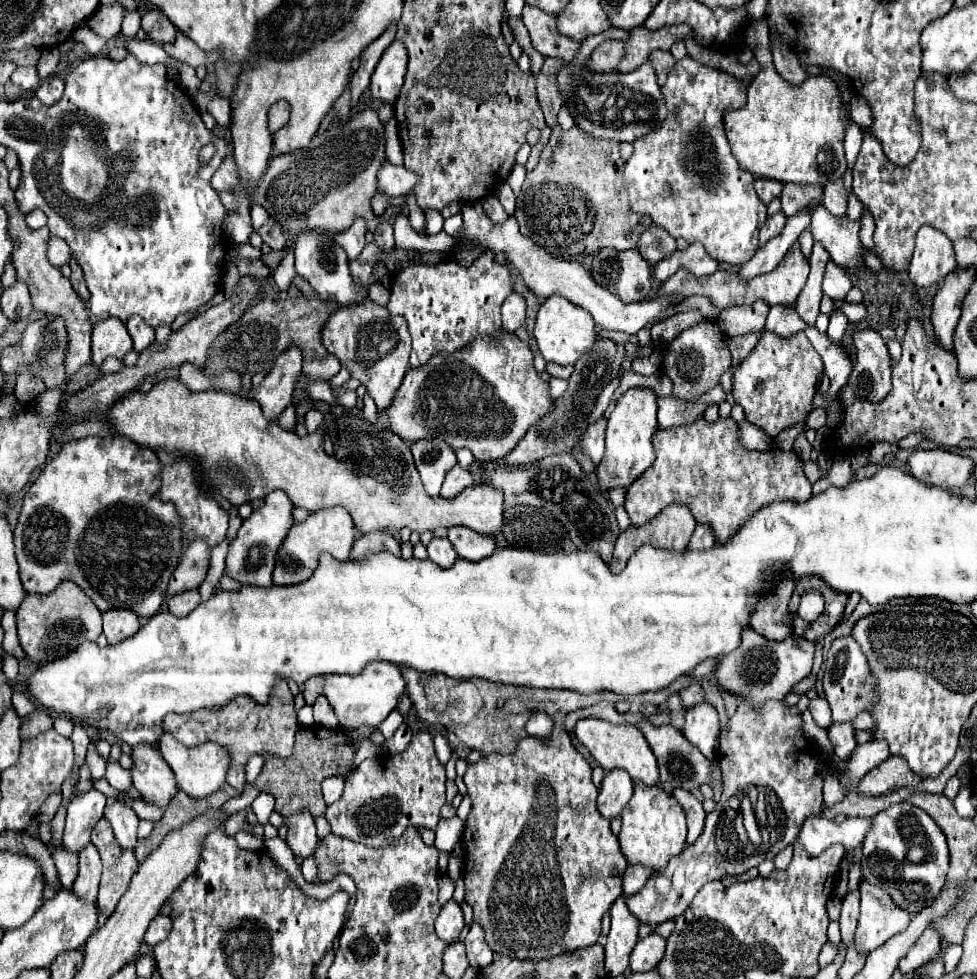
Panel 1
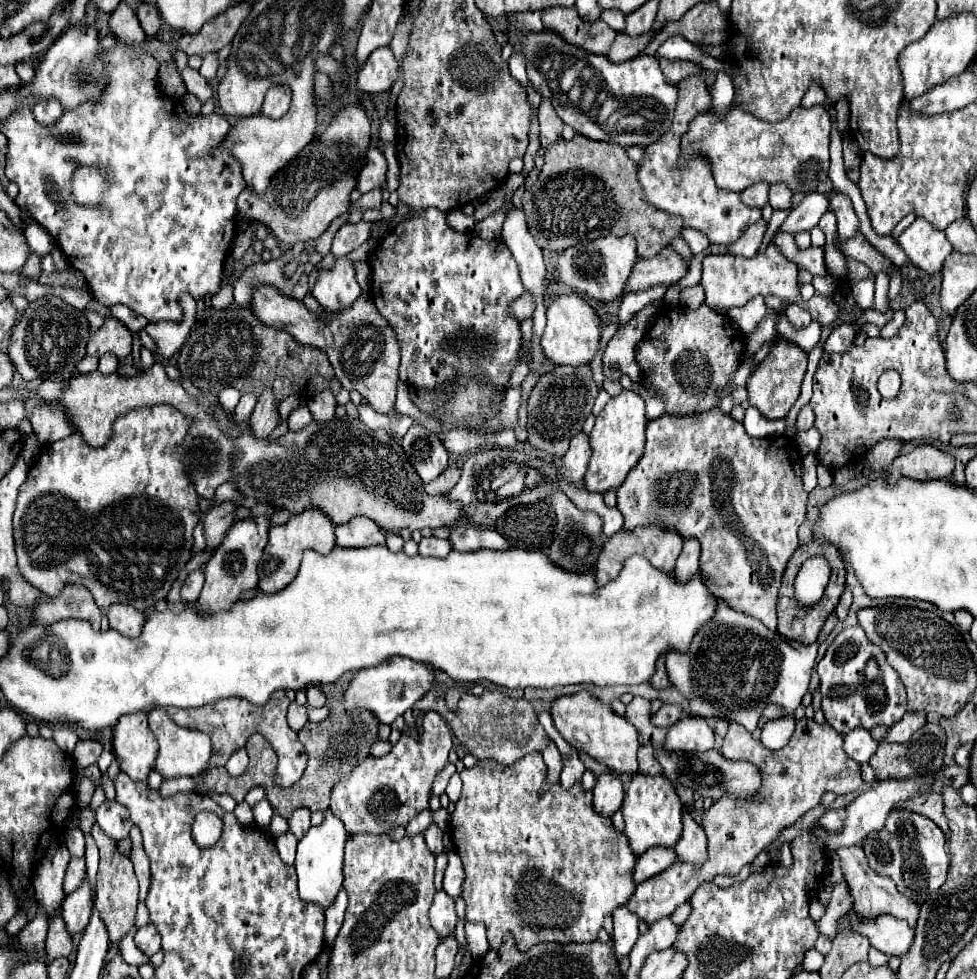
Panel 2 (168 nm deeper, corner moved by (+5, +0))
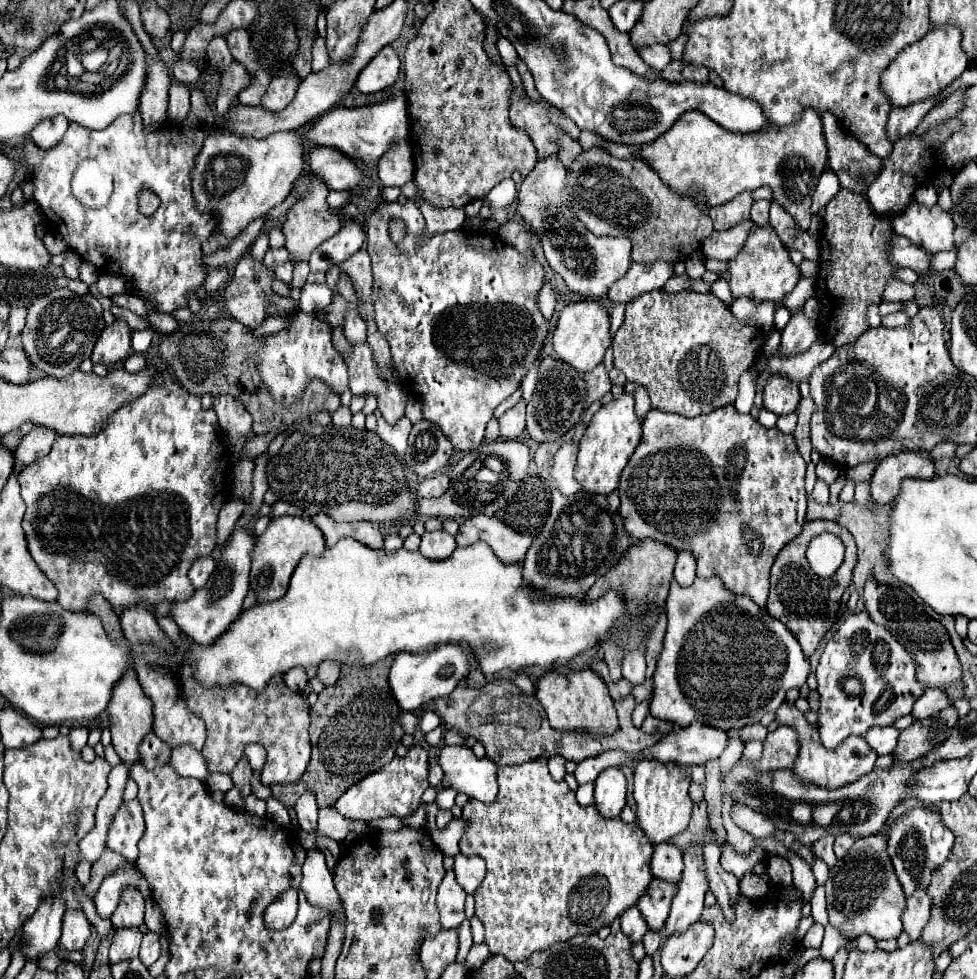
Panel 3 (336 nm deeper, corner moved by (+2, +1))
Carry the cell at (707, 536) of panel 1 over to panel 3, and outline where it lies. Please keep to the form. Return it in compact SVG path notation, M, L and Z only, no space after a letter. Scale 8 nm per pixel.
M678 552L676 566L674 566L674 578L680 586L688 586L696 578L696 560L690 552Z

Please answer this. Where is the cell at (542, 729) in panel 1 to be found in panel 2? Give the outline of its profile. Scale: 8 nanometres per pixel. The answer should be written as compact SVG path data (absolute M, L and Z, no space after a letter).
M553 741L547 743L547 747L543 749L543 759L547 763L547 769L549 769L549 783L555 783L559 781L559 773L561 773L561 753L557 749L557 745Z

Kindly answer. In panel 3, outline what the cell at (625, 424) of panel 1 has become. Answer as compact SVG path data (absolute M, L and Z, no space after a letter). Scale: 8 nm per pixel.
M622 394L620 398L614 398L610 404L602 406L592 416L578 446L578 464L574 478L578 480L582 490L604 496L614 492L618 488L624 464L640 444L640 438L642 438L642 422L634 414L634 398L630 394Z

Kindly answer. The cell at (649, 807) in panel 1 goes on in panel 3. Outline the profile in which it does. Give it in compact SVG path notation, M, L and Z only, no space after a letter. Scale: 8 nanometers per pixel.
M640 760L634 766L634 800L636 800L636 816L640 820L640 828L646 832L652 844L668 842L672 836L686 830L690 814L692 814L692 798L688 794L690 778L680 766L660 764L658 760Z

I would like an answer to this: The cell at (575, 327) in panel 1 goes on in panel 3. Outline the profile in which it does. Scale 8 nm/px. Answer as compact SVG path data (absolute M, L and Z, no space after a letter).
M582 300L568 304L556 322L556 330L552 334L552 344L560 360L572 364L578 372L586 374L594 370L602 358L606 348L610 346L610 316L608 312L594 300Z

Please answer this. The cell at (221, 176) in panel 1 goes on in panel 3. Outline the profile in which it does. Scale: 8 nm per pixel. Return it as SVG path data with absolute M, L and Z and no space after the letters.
M310 170L300 174L300 178L294 184L294 190L300 194L300 200L288 210L286 222L282 224L282 234L286 238L284 248L290 252L292 262L308 262L312 250L320 242L334 236L340 230L342 224L340 224L340 218L328 210L326 196L328 196L330 190L326 188L326 184L322 180L318 180L314 174L310 174Z

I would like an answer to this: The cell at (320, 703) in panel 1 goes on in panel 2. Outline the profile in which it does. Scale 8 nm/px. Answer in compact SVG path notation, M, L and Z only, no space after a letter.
M309 687L307 689L307 705L311 707L323 707L325 705L325 693L319 687Z

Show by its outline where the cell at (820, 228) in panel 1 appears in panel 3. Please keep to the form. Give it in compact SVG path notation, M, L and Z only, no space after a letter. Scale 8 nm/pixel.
M900 236L892 238L890 248L890 260L900 268L912 268L916 272L928 272L930 270L930 252L924 252L924 248L916 248L910 240L904 240Z

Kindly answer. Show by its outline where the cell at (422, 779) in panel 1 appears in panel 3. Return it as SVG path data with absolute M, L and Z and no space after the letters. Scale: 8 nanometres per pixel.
M412 746L408 756L394 758L382 770L362 778L352 788L348 788L334 808L348 820L364 820L372 822L386 816L406 816L420 806L422 794L428 788L428 752L422 746Z

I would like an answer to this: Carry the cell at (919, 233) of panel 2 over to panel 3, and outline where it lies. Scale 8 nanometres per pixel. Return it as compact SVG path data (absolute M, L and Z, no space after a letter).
M912 200L902 214L892 218L892 228L898 236L906 236L932 254L954 248L952 216L938 204L924 206Z

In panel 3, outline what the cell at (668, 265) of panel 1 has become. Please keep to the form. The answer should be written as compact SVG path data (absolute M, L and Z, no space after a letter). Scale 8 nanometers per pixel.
M660 260L656 264L634 262L630 266L630 270L626 272L626 276L616 280L608 288L608 298L614 304L628 304L646 292L660 290L670 276L674 276L674 266L664 260Z

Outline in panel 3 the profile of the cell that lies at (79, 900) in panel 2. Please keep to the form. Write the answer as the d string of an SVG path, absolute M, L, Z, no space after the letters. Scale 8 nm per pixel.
M80 910L66 912L62 920L62 936L58 946L66 952L82 950L88 938L90 938L90 922L86 920L84 912Z

